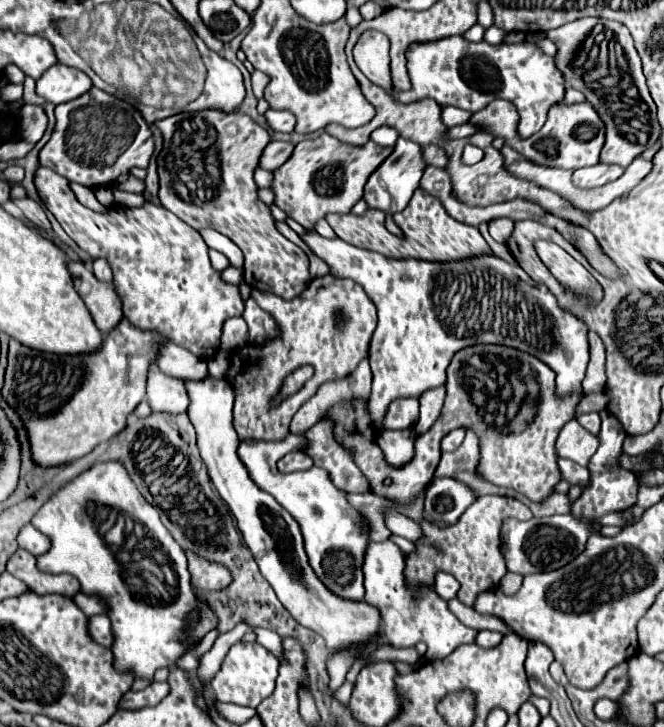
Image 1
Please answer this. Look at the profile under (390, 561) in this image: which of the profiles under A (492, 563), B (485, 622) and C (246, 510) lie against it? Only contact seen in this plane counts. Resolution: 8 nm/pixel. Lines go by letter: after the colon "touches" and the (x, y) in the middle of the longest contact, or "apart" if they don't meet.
A: touches (408, 580)
B: touches (459, 619)
C: touches (381, 620)

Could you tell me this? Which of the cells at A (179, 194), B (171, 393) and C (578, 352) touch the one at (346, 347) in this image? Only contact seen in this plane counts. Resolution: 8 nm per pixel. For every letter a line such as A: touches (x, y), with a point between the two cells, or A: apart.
A: touches (279, 295)
B: apart
C: touches (369, 300)

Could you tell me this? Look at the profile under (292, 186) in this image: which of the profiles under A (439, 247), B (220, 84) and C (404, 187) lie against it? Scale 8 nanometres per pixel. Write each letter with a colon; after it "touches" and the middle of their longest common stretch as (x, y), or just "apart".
A: touches (337, 213)
B: apart
C: touches (373, 171)

